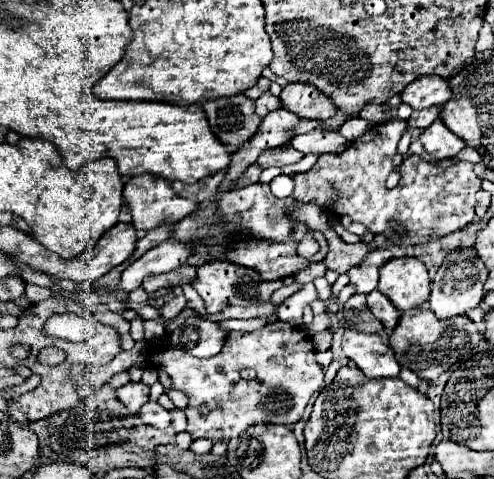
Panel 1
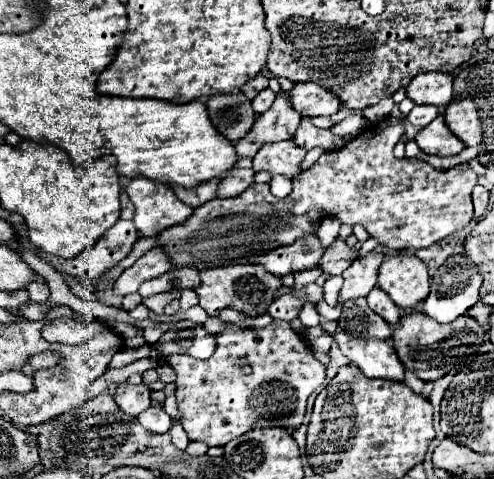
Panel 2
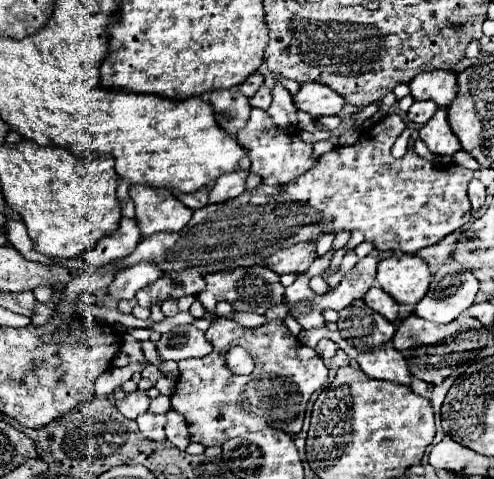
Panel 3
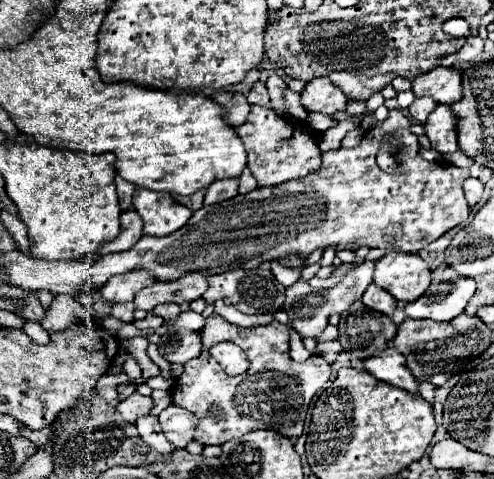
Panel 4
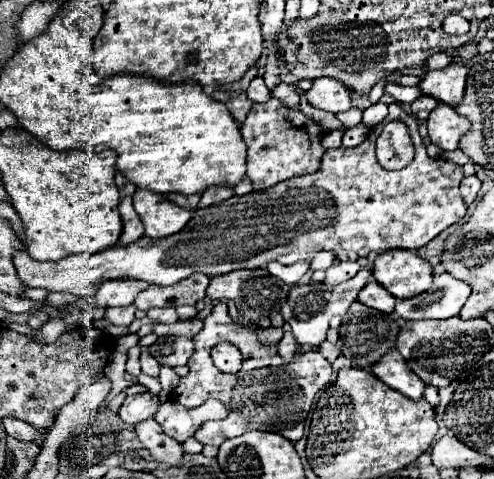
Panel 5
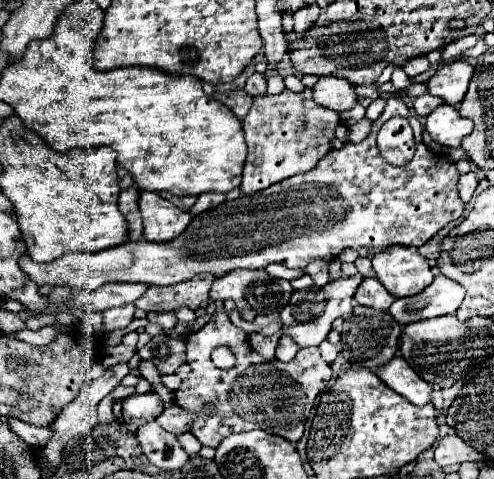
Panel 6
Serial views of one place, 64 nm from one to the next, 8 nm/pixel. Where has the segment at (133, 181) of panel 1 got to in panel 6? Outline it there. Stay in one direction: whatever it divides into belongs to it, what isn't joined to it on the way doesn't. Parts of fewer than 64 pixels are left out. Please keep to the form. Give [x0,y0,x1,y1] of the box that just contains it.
[140,192,192,242]

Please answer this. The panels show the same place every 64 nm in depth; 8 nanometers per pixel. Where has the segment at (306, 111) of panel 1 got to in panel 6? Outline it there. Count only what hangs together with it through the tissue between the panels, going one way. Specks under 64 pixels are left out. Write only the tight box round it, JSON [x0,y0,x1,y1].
[314,76,356,112]

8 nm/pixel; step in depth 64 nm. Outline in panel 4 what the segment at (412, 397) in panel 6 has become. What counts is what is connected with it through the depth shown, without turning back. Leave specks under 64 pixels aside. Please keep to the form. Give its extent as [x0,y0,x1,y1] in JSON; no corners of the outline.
[364,348,418,394]

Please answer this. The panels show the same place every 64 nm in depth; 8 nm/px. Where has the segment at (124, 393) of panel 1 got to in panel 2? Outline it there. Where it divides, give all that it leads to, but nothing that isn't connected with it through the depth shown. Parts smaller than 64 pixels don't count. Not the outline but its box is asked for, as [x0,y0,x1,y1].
[114,384,150,416]

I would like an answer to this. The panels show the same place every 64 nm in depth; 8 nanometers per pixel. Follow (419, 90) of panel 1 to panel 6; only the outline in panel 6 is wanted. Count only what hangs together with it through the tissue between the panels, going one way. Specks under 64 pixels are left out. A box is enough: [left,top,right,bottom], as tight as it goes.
[428,60,474,106]

